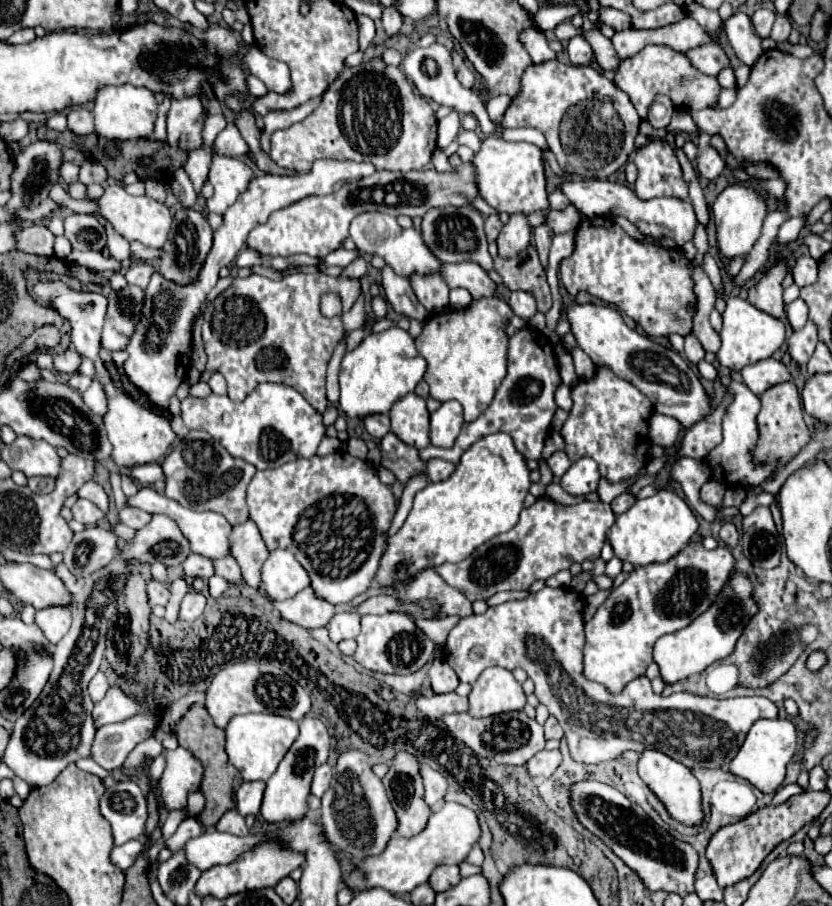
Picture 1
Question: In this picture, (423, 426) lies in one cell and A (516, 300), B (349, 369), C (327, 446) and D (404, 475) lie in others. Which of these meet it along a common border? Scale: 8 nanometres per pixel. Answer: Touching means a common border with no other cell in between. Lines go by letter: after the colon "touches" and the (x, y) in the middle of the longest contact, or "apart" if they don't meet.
A: apart
B: touches (399, 400)
C: apart
D: touches (403, 441)

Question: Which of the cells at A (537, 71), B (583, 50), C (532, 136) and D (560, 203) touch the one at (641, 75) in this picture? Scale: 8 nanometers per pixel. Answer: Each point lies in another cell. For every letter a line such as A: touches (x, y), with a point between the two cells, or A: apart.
A: touches (627, 96)
B: apart
C: apart
D: apart

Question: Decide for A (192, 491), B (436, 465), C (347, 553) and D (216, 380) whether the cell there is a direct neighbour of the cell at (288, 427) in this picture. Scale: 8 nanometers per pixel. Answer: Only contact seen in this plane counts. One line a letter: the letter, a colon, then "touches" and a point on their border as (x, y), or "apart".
A: touches (225, 447)
B: apart
C: touches (286, 462)
D: touches (219, 394)

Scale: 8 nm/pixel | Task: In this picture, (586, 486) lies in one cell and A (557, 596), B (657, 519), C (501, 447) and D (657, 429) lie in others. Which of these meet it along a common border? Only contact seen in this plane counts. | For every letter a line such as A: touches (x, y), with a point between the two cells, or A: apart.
A: apart
B: apart
C: apart
D: apart

